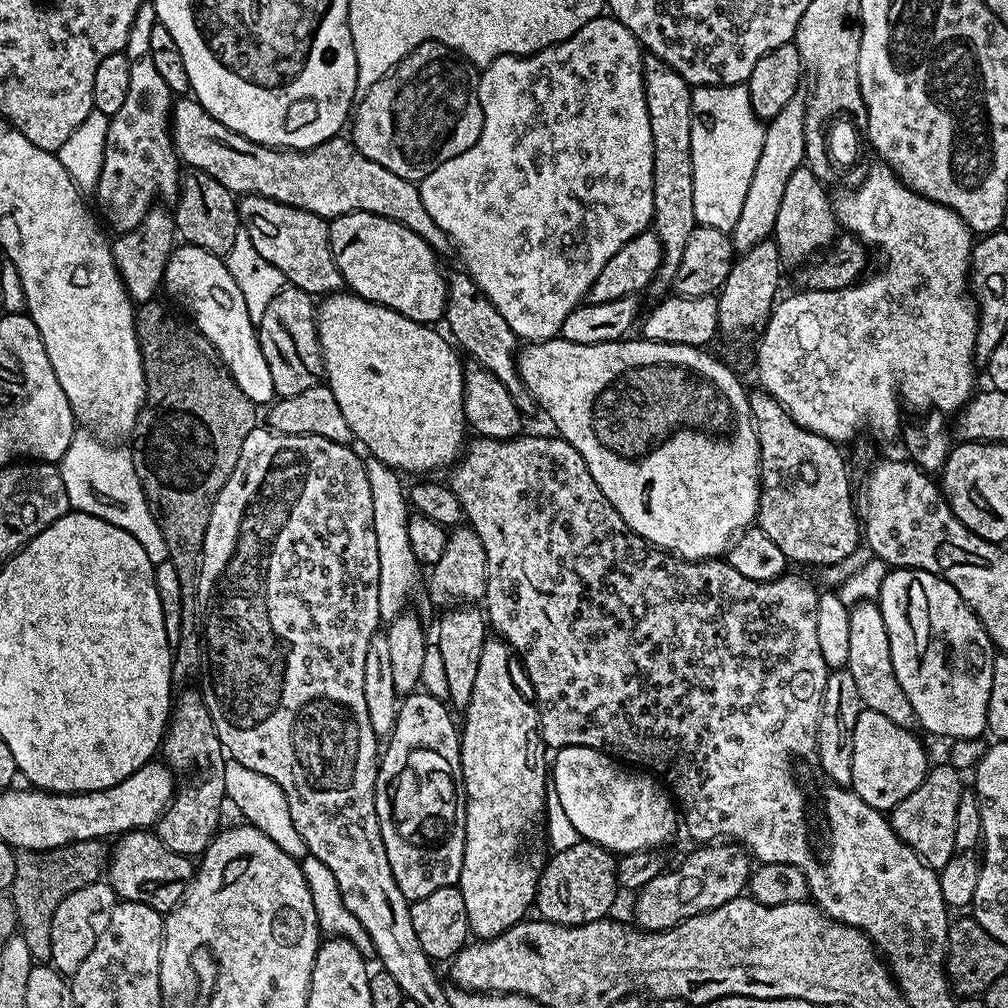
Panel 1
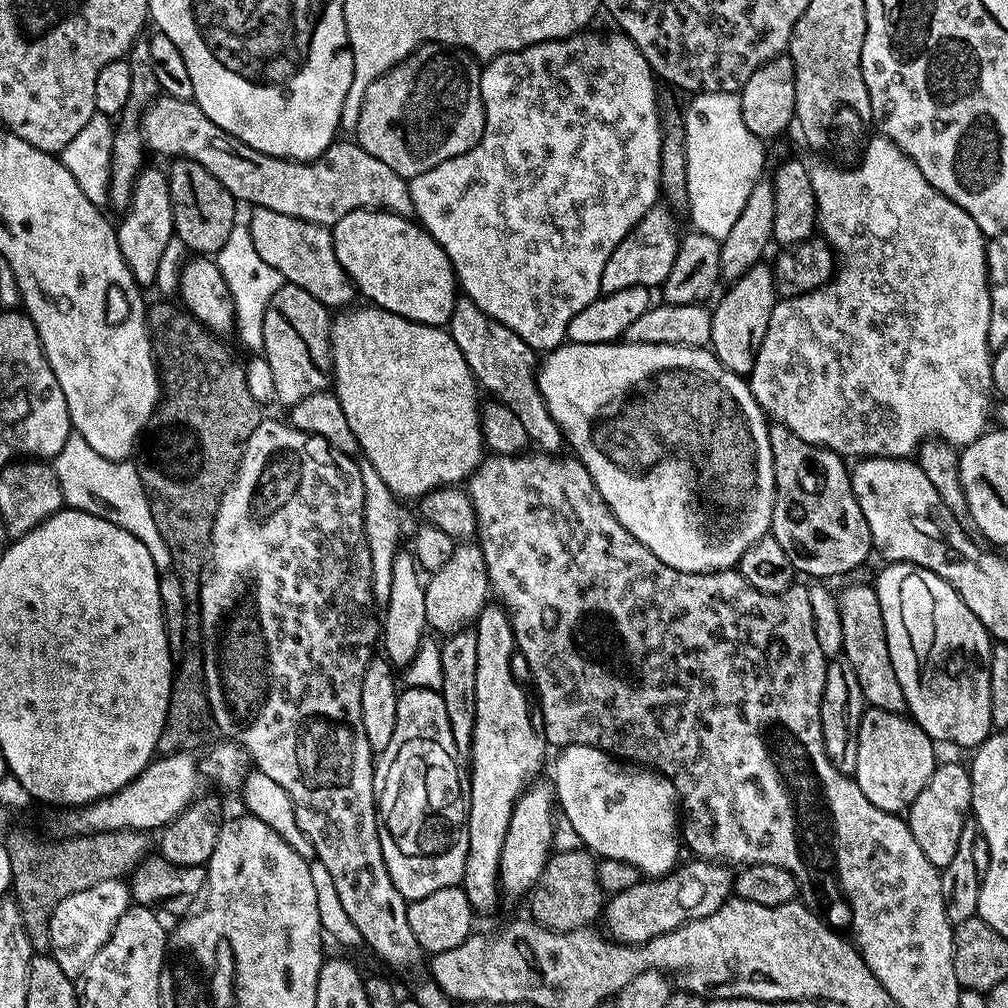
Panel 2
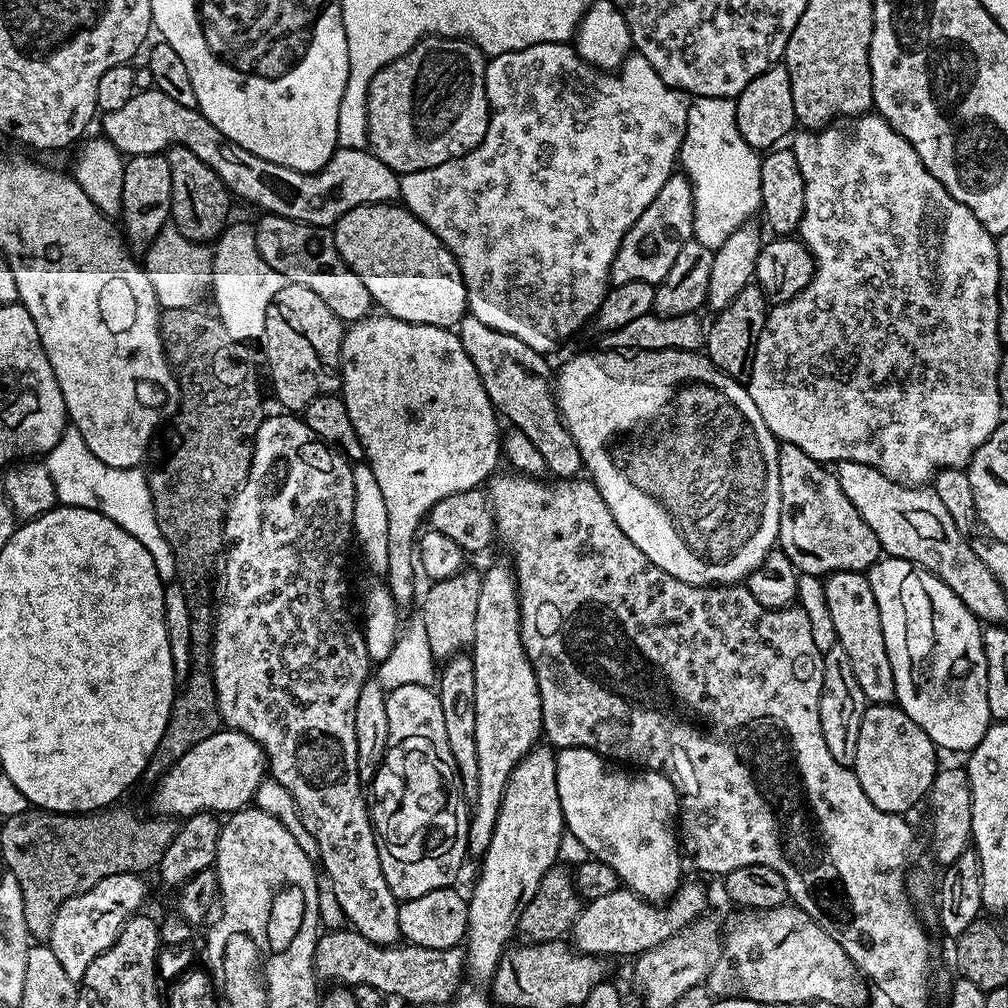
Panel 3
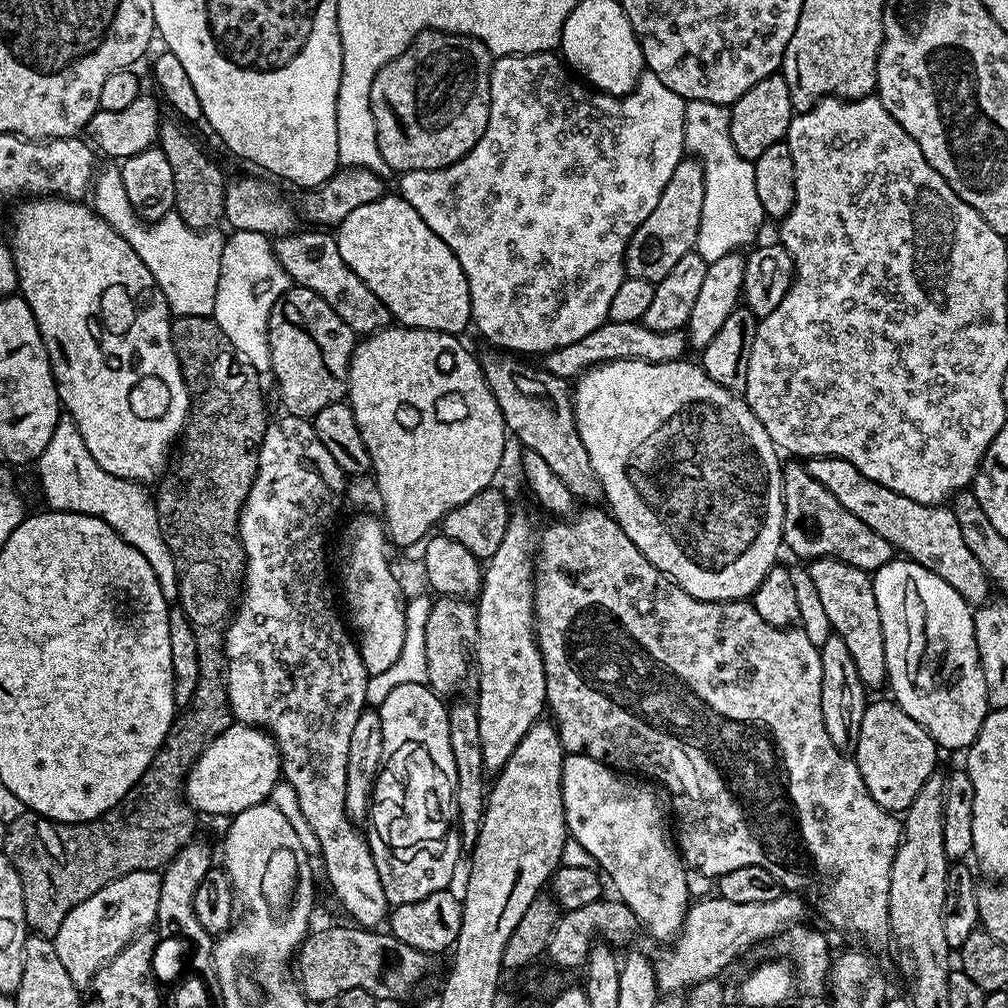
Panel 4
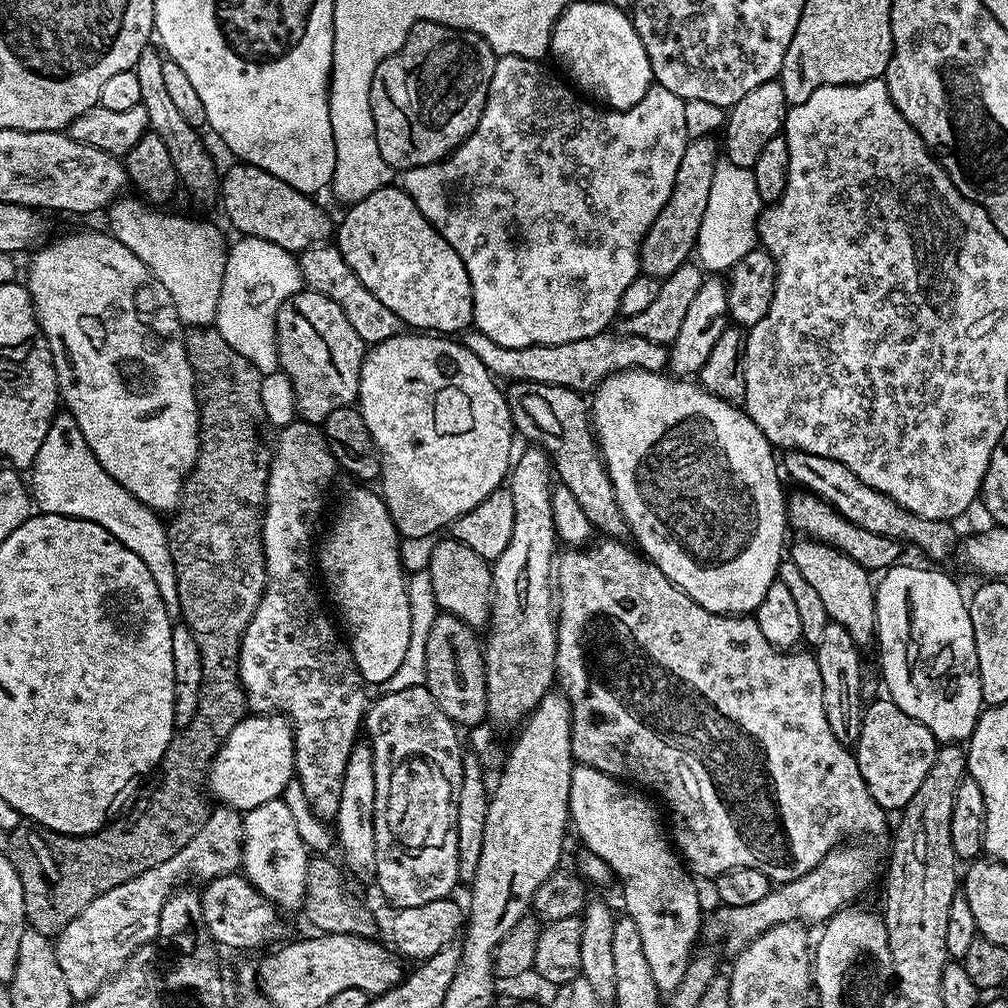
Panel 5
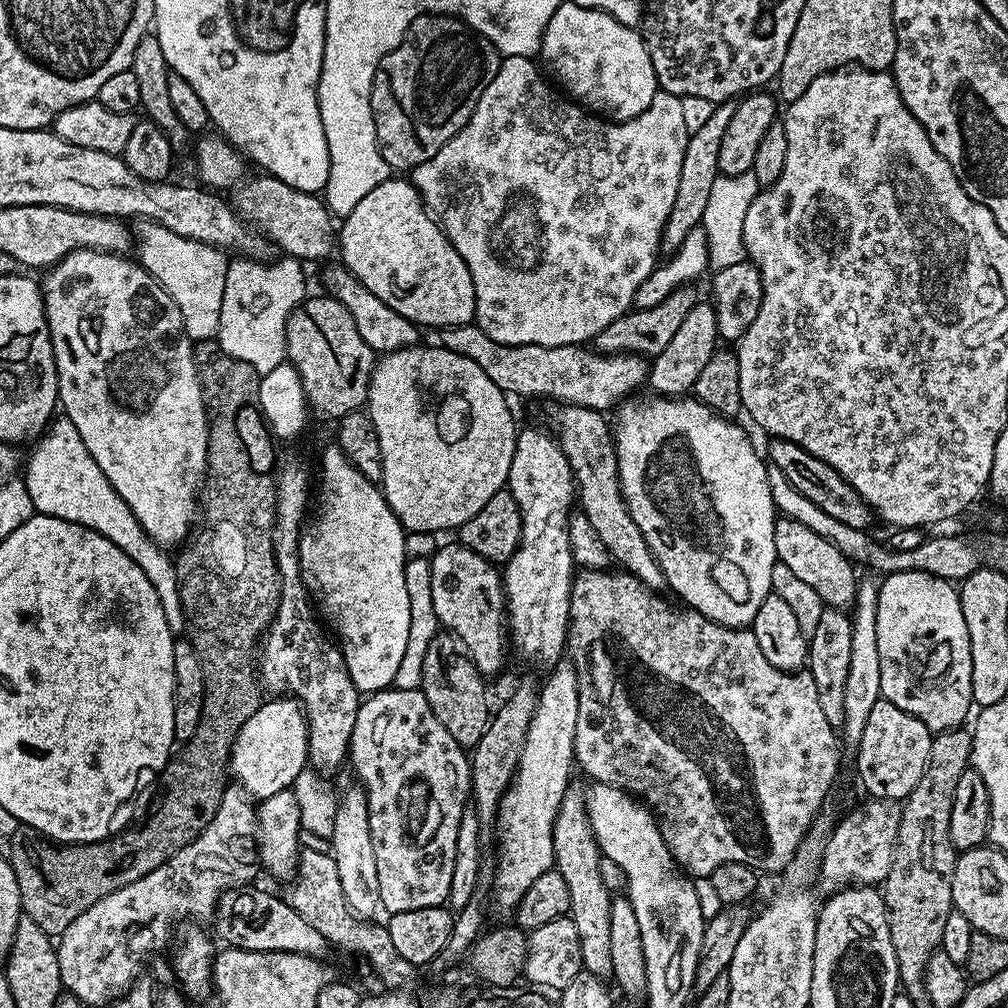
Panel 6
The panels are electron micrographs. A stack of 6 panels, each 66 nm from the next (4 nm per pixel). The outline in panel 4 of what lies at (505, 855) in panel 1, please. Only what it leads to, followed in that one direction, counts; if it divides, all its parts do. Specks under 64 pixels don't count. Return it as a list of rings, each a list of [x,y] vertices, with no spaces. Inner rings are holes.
[[[513,507],[506,526],[506,538],[502,538],[498,550],[494,550],[494,554],[486,562],[478,599],[475,601],[478,638],[474,672],[477,677],[480,675],[480,697],[475,697],[474,703],[478,714],[478,731],[482,734],[484,767],[492,774],[506,766],[510,754],[514,754],[514,746],[518,746],[518,742],[526,738],[526,730],[530,730],[530,726],[534,726],[537,720],[545,715],[548,703],[546,670],[540,647],[536,644],[534,553],[538,548],[537,536],[538,528],[537,525],[532,525],[531,514],[524,508]]]

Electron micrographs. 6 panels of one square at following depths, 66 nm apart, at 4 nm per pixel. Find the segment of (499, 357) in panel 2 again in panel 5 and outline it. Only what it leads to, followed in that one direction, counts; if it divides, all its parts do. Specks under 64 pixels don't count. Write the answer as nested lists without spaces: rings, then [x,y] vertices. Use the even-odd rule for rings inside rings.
[[[529,380],[509,383],[506,388],[508,409],[512,415],[512,427],[528,439],[529,445],[543,448],[548,453],[559,483],[565,484],[578,498],[586,518],[590,518],[597,533],[613,540],[623,541],[629,535],[614,486],[608,477],[600,445],[590,427],[590,404],[581,393],[572,388],[539,384]]]

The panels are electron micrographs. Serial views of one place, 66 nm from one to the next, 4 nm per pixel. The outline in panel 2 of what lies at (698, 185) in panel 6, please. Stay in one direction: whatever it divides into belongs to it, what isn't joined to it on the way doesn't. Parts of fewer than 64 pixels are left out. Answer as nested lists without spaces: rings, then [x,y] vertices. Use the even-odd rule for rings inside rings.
[[[657,204],[643,216],[630,232],[618,244],[610,262],[606,262],[606,270],[602,270],[601,293],[611,294],[618,290],[629,289],[630,286],[640,285],[653,289],[663,285],[670,274],[670,269],[677,257],[680,229],[669,205]]]

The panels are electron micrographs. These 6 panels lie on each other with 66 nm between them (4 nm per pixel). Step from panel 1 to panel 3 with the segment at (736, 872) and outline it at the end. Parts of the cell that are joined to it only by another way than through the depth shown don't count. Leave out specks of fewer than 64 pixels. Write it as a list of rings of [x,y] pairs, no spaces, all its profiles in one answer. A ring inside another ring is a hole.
[[[688,882],[681,883],[673,896],[668,897],[666,903],[661,906],[659,903],[643,900],[636,892],[629,888],[619,887],[613,893],[603,895],[602,898],[594,898],[587,901],[576,915],[576,920],[570,929],[570,940],[577,952],[583,952],[587,956],[629,956],[635,958],[643,952],[649,952],[654,946],[666,942],[670,937],[681,932],[688,924],[701,919],[705,915],[704,907],[708,904],[708,892],[704,888],[695,888]]]

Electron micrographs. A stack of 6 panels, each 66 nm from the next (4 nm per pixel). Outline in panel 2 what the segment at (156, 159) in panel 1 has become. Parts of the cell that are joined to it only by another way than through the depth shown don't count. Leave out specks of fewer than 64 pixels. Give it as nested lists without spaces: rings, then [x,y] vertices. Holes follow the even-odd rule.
[[[144,38],[137,40],[126,59],[130,66],[130,98],[128,99],[128,107],[122,116],[124,125],[119,125],[116,128],[114,150],[112,151],[112,169],[110,170],[110,186],[108,187],[108,204],[111,207],[120,208],[119,210],[127,209],[128,203],[132,201],[132,188],[136,184],[136,176],[146,164],[146,160],[144,160],[144,156],[146,157],[144,133],[137,127],[138,117],[143,109],[147,108],[157,96],[161,95],[158,78],[154,78],[154,66],[150,62],[148,40]]]

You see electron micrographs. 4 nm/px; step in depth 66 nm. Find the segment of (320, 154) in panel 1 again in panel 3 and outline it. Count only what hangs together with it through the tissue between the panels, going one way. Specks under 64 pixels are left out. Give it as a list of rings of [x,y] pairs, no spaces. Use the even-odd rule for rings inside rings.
[[[150,87],[136,91],[119,110],[103,113],[104,129],[102,135],[109,140],[125,157],[131,158],[142,154],[163,153],[173,145],[188,147],[214,170],[221,182],[225,184],[231,195],[238,201],[246,200],[250,204],[257,204],[264,214],[281,216],[297,220],[303,224],[313,226],[332,226],[350,210],[363,204],[391,204],[400,200],[400,176],[386,162],[382,162],[368,148],[341,148],[322,170],[317,172],[299,172],[290,170],[286,166],[278,166],[278,162],[266,162],[258,158],[258,154],[250,154],[250,150],[242,150],[242,146],[231,144],[213,124],[209,122],[199,108],[181,106],[172,101],[162,90]]]

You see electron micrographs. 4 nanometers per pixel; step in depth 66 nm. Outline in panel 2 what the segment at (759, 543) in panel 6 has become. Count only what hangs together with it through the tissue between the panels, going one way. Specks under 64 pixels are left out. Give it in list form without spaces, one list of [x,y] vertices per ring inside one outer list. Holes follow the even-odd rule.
[[[565,342],[560,347],[552,349],[539,361],[536,385],[540,387],[540,393],[554,418],[554,422],[563,432],[567,447],[571,449],[576,459],[582,461],[586,466],[590,478],[594,478],[594,486],[598,486],[598,494],[602,494],[602,498],[606,502],[606,506],[610,506],[614,518],[618,518],[618,522],[622,522],[622,526],[626,526],[626,530],[630,530],[630,534],[634,534],[634,538],[638,542],[642,542],[642,546],[646,546],[646,550],[650,550],[650,554],[654,554],[662,562],[666,562],[666,566],[674,566],[674,570],[682,570],[683,572],[723,572],[732,570],[739,565],[742,554],[746,554],[746,550],[750,550],[750,546],[754,546],[754,542],[758,542],[763,536],[769,535],[772,526],[772,511],[774,510],[774,494],[776,493],[774,458],[772,457],[770,438],[768,437],[770,424],[766,419],[764,409],[760,407],[760,404],[754,398],[749,381],[743,376],[726,370],[726,366],[722,366],[722,362],[718,362],[718,358],[708,348],[687,348],[681,344],[637,344],[635,342],[613,342],[610,344],[573,344]]]

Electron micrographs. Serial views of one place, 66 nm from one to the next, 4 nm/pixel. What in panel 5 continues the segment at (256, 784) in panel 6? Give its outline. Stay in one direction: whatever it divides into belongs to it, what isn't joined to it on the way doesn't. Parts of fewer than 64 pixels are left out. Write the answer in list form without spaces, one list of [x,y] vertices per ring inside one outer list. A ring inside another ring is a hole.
[[[248,714],[230,730],[226,742],[212,759],[206,788],[213,801],[243,814],[254,810],[254,806],[281,799],[295,771],[291,723],[279,714]]]

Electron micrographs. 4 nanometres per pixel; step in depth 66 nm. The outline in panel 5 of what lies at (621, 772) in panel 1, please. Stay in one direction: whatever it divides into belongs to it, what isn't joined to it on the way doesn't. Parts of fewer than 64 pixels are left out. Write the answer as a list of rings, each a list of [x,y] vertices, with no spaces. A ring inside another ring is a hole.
[[[576,764],[570,774],[570,802],[568,814],[571,827],[576,828],[580,840],[587,851],[592,852],[606,866],[610,866],[613,877],[624,887],[624,904],[626,915],[634,918],[638,926],[638,934],[642,934],[642,950],[646,950],[646,962],[650,962],[650,974],[654,974],[654,982],[660,993],[673,992],[682,982],[682,974],[686,974],[686,966],[691,960],[694,947],[697,945],[696,935],[702,932],[702,911],[698,906],[697,891],[694,880],[681,857],[674,851],[666,828],[660,825],[649,797],[643,791],[629,786],[625,781],[607,776],[602,770],[594,770],[585,764]]]

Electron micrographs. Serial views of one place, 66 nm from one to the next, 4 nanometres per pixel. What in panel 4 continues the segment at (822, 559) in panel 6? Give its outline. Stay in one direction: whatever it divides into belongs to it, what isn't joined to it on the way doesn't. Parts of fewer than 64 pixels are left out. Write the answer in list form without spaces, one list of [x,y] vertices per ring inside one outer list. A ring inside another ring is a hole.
[[[813,560],[807,565],[810,579],[818,590],[822,601],[822,607],[826,610],[826,618],[830,618],[830,626],[833,633],[846,642],[850,649],[850,658],[854,658],[854,670],[858,670],[858,678],[864,683],[865,689],[884,688],[888,682],[888,671],[886,670],[886,646],[882,634],[882,618],[878,614],[878,602],[874,598],[874,586],[872,576],[863,572],[860,568],[850,566],[841,560]]]

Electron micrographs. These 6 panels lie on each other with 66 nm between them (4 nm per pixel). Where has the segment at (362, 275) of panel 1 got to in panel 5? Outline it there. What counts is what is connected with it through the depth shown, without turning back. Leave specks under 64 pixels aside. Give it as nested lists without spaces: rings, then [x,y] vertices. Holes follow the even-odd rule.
[[[403,187],[374,190],[374,194],[362,198],[347,211],[344,221],[338,224],[335,243],[350,270],[358,274],[362,286],[366,286],[366,290],[370,290],[382,306],[390,306],[390,310],[394,310],[394,314],[398,314],[409,329],[427,330],[432,334],[460,334],[473,323],[472,287],[466,266],[462,266],[462,258],[458,258],[450,242],[446,242],[440,231],[420,213]]]

